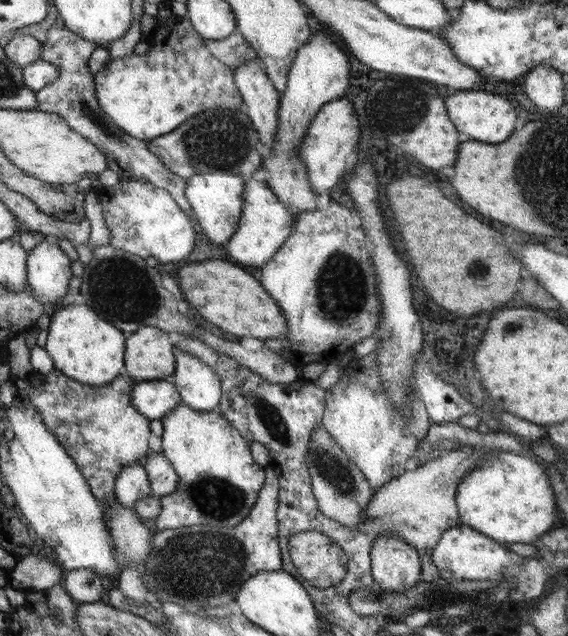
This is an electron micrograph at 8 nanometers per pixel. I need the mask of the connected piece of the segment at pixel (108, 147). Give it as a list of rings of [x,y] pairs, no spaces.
[[[57,19],[52,28],[47,31],[47,40],[43,44],[41,59],[55,65],[59,69],[58,77],[45,88],[35,92],[38,110],[46,113],[56,113],[67,120],[67,124],[76,133],[83,134],[108,157],[110,168],[116,171],[120,180],[134,179],[151,182],[152,185],[168,190],[179,206],[195,220],[187,197],[185,187],[187,180],[174,175],[148,149],[147,142],[136,139],[124,133],[108,118],[99,106],[94,91],[94,75],[90,73],[87,61],[92,52],[98,48],[98,43],[91,43],[66,28],[62,19]]]

